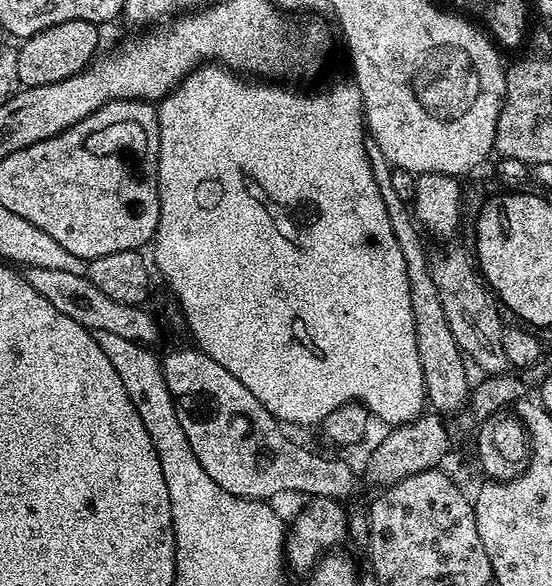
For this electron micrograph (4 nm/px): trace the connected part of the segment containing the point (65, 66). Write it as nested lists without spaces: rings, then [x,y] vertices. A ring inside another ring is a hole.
[[[87,20],[60,22],[40,30],[17,45],[16,74],[20,74],[23,89],[39,88],[49,84],[59,84],[70,76],[75,76],[95,59],[98,48],[99,25]]]

